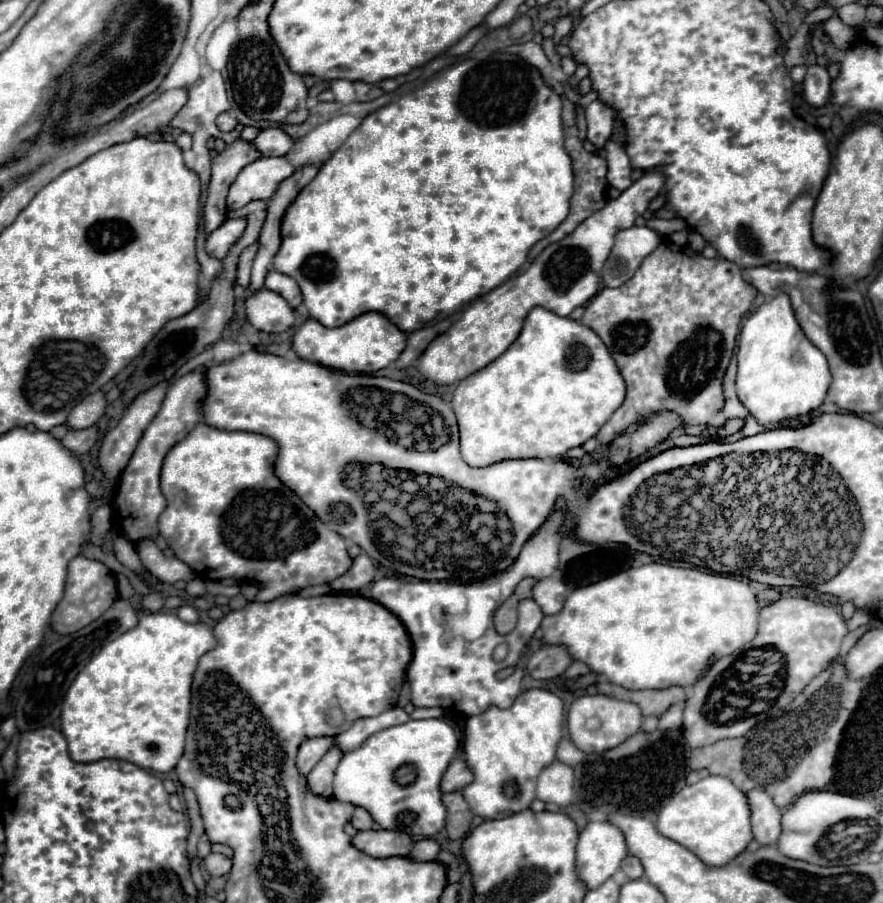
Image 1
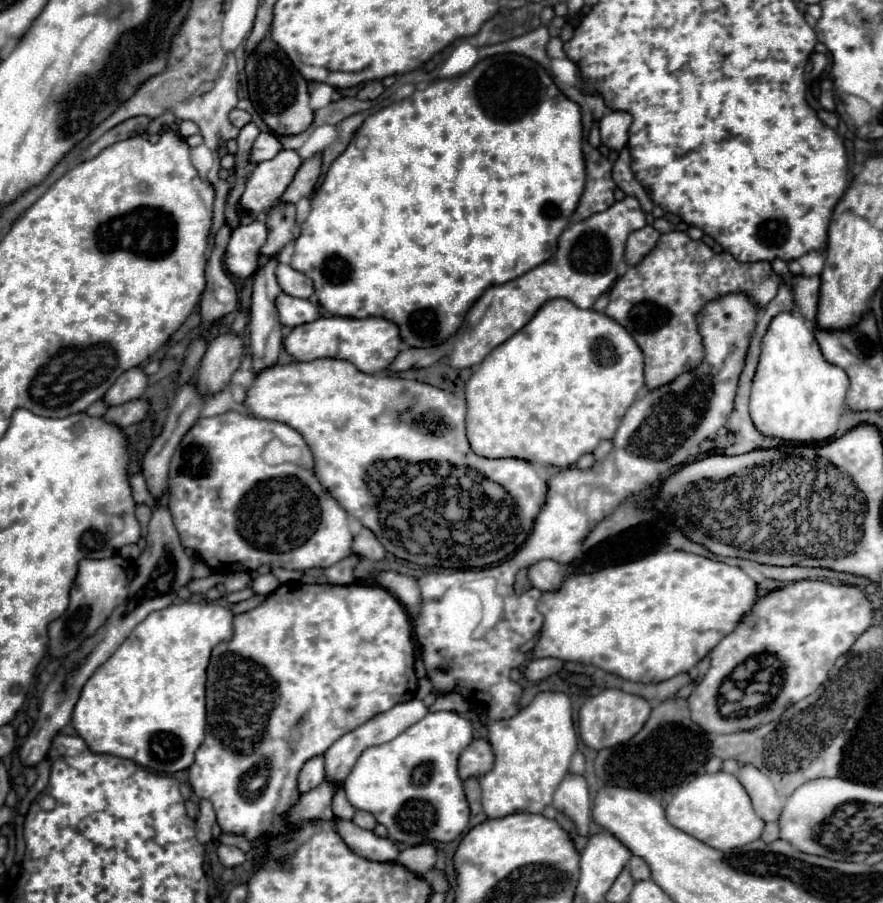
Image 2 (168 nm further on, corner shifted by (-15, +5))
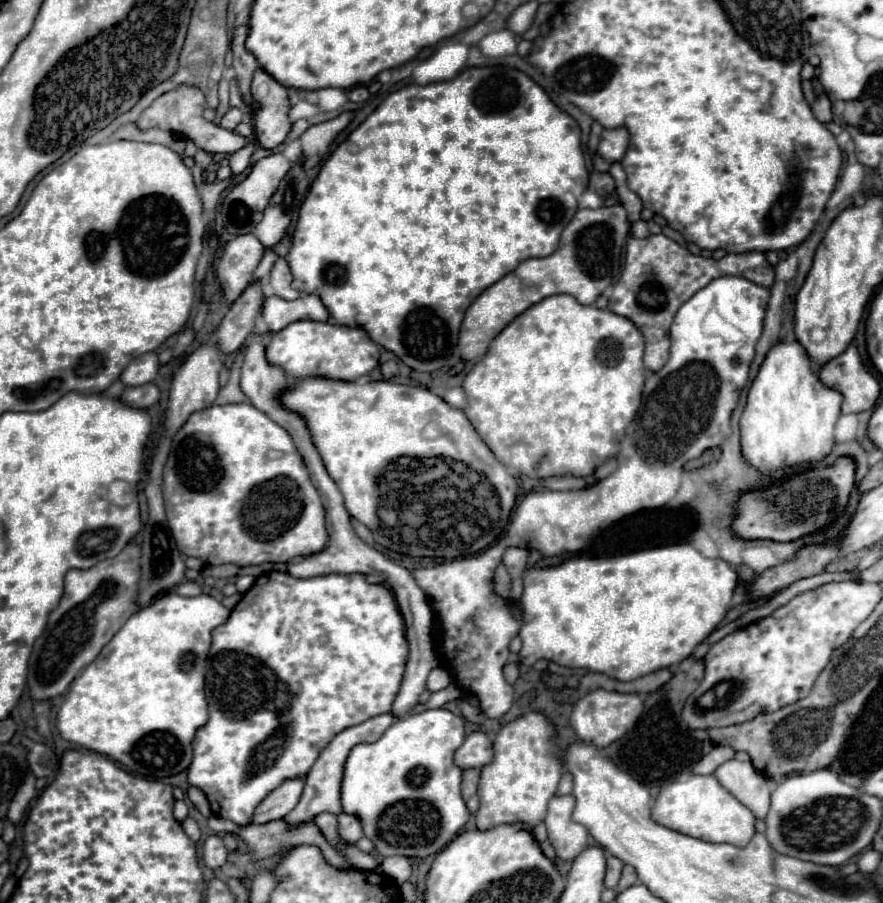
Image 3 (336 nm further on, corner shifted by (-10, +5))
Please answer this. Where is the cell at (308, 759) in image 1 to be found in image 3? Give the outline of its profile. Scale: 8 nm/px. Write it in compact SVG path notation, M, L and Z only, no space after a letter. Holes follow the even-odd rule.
M289 779L275 791L271 791L255 809L249 825L263 825L275 819L283 819L297 803L303 791L305 779Z

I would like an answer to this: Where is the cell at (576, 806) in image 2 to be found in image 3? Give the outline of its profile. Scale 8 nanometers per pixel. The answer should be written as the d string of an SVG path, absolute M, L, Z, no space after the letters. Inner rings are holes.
M571 795L553 797L545 817L547 839L561 861L573 861L589 847L589 831L571 819L575 799Z

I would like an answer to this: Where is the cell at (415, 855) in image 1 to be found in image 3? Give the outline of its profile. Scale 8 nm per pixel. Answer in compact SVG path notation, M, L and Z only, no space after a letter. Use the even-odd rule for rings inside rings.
M391 857L391 859L383 859L381 865L383 865L383 873L387 877L391 877L397 885L403 885L411 877L411 863L409 863L409 859Z

